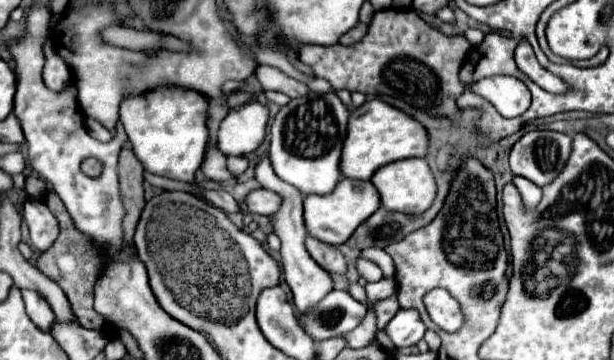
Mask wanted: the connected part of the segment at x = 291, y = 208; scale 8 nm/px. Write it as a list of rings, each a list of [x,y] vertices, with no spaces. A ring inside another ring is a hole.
[[[264,156],[256,164],[254,176],[256,176],[256,180],[260,182],[262,188],[266,188],[266,190],[270,190],[270,192],[274,192],[274,194],[278,194],[282,198],[282,204],[280,204],[278,212],[270,216],[270,222],[272,222],[274,234],[282,240],[282,268],[284,268],[286,284],[292,290],[294,304],[296,304],[298,312],[306,314],[308,308],[316,306],[330,290],[334,290],[334,282],[332,282],[330,274],[322,266],[318,266],[312,260],[312,256],[306,252],[306,248],[304,248],[304,240],[306,240],[306,226],[304,226],[304,218],[302,218],[302,198],[304,196],[294,186],[288,186],[286,182],[276,178],[276,174],[274,174],[274,170],[270,166],[268,156]]]

